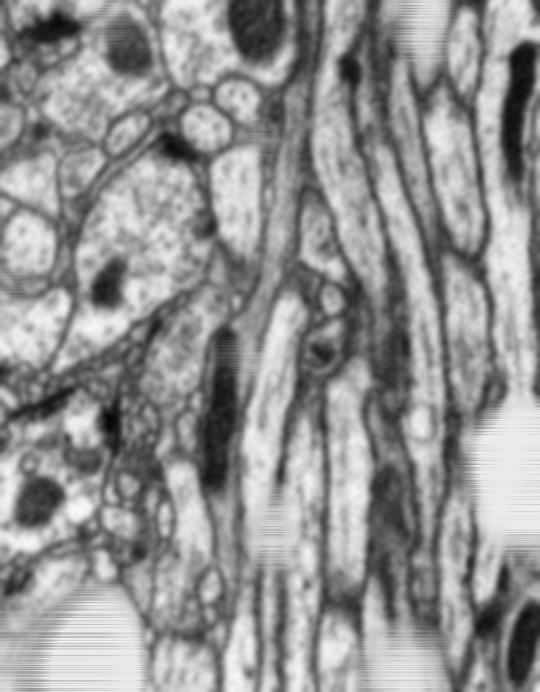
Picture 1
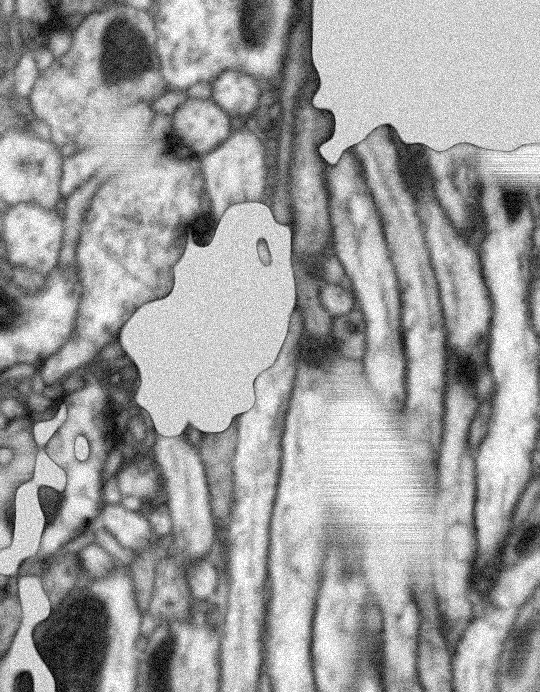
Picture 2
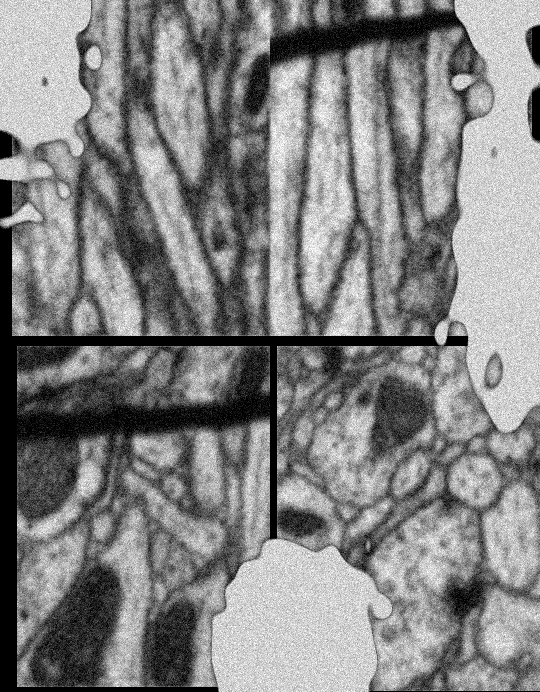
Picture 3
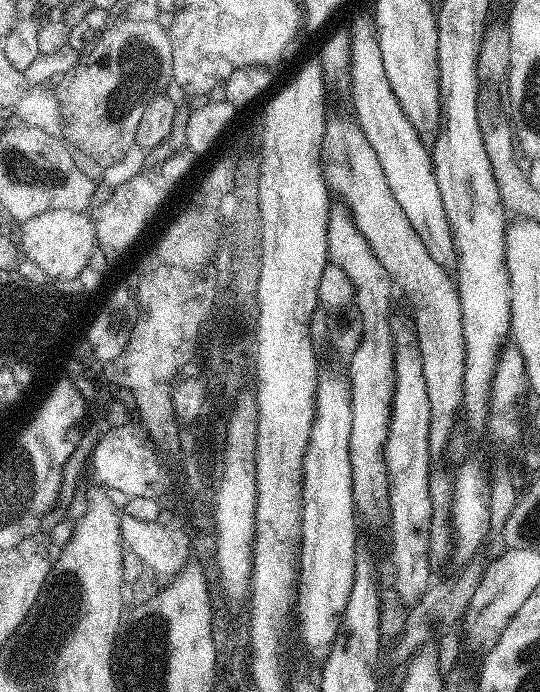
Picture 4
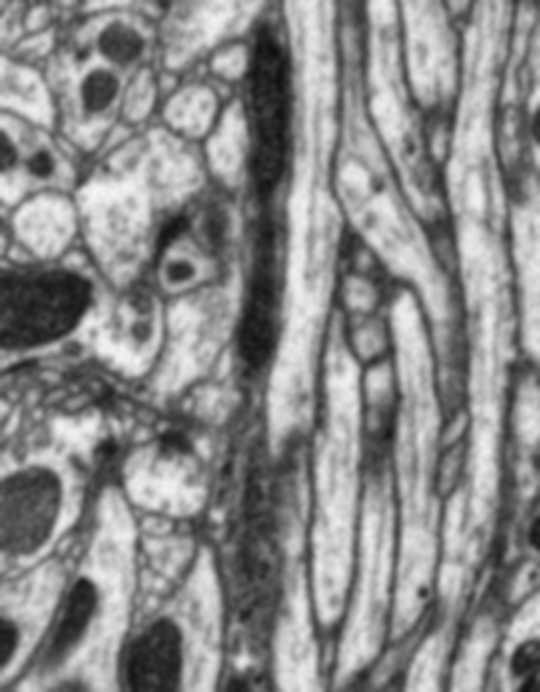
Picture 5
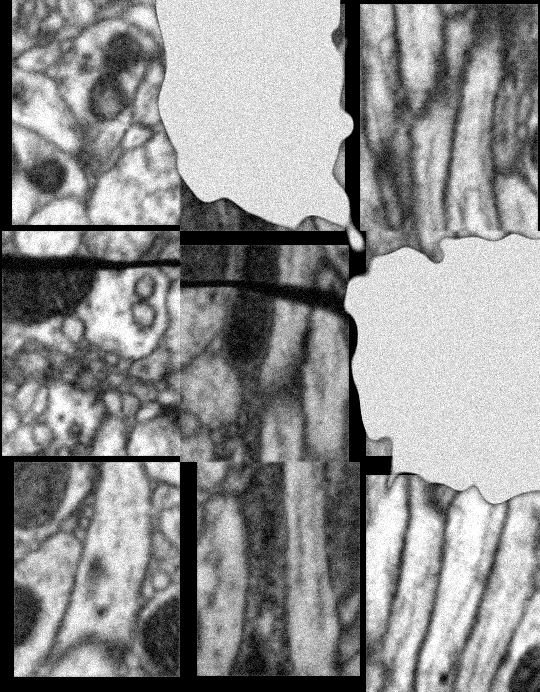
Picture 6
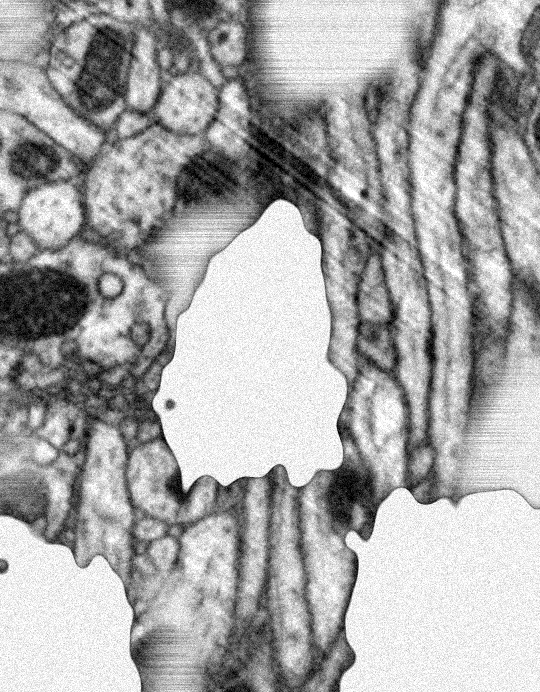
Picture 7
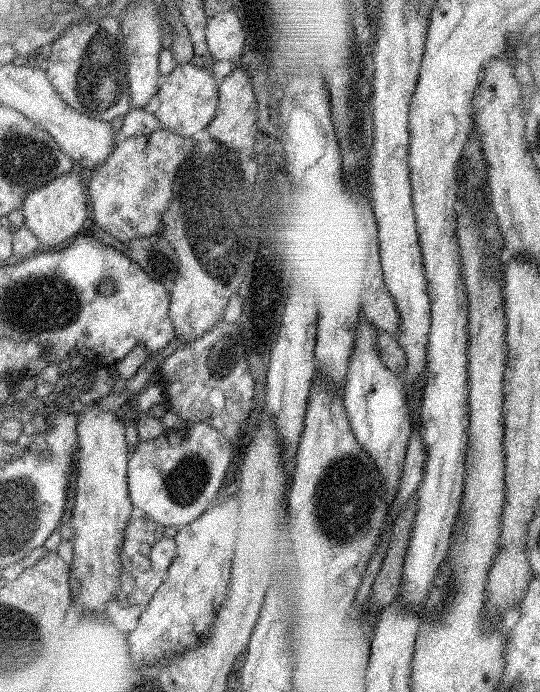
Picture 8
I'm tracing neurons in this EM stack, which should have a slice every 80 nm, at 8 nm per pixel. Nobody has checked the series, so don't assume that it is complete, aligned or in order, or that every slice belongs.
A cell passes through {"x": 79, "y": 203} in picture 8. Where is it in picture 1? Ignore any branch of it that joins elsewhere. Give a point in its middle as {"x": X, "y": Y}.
{"x": 28, "y": 245}

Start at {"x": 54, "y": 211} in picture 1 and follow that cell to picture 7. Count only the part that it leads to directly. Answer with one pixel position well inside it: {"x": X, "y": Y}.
{"x": 11, "y": 157}

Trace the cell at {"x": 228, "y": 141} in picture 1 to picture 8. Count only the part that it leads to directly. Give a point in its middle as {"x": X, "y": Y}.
{"x": 188, "y": 98}

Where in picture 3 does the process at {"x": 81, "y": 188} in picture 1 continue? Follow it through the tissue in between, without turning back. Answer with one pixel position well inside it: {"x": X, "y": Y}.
{"x": 369, "y": 518}

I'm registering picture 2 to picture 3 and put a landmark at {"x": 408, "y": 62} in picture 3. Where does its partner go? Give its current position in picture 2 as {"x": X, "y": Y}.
{"x": 419, "y": 446}

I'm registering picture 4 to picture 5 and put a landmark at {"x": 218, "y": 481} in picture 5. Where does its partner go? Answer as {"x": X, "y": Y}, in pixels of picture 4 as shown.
{"x": 204, "y": 470}

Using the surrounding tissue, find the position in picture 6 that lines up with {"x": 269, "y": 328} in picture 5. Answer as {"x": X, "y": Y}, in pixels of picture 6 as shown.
{"x": 259, "y": 325}

